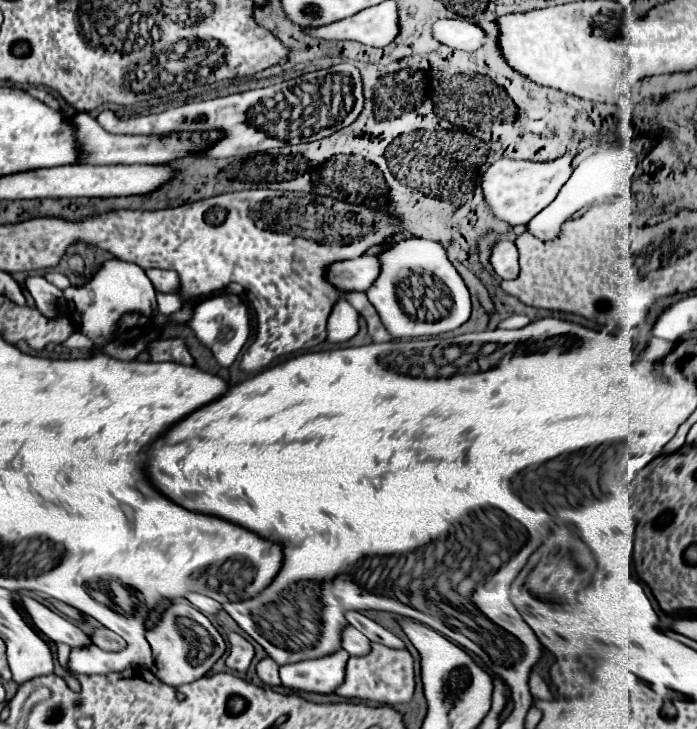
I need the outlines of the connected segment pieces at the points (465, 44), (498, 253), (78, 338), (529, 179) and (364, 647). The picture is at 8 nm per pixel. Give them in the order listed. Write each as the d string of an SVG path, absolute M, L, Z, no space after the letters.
M436 20L432 24L432 36L454 50L474 52L480 48L484 32L468 20Z
M498 240L492 246L492 252L490 252L490 264L502 280L516 278L518 276L518 250L516 250L516 244L508 242L508 240Z
M76 331L63 343L63 346L71 349L92 349L93 342L80 331Z
M564 156L564 158L556 158L552 162L530 162L530 160L498 160L492 166L488 166L482 172L482 188L484 188L484 196L486 202L492 206L492 212L500 218L506 220L510 226L518 226L518 224L528 224L540 210L544 210L560 192L560 188L564 186L564 182L568 180L568 176L572 174L572 156Z
M344 628L342 630L342 648L350 654L350 656L364 656L370 652L370 642L364 634L356 632L356 628Z

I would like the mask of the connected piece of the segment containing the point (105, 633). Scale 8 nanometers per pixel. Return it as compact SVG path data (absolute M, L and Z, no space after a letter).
M100 626L98 630L94 630L94 634L90 638L102 650L112 650L114 652L114 650L122 650L126 646L126 642L118 634L114 634L112 630L108 630L104 626Z

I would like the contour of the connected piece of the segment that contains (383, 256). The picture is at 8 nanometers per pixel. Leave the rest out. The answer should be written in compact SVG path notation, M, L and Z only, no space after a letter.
M404 238L394 244L384 242L384 246L386 248L378 254L380 274L372 282L372 288L366 290L366 296L368 296L370 304L376 308L384 328L396 340L444 334L444 332L458 328L460 324L464 324L470 318L470 310L472 310L470 292L468 292L464 280L460 278L460 274L456 272L456 268L452 266L452 262L448 260L446 250L438 242L426 240L426 238Z

